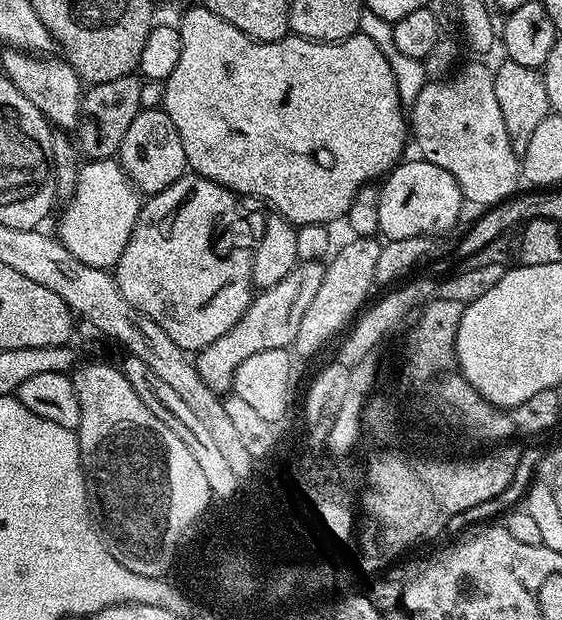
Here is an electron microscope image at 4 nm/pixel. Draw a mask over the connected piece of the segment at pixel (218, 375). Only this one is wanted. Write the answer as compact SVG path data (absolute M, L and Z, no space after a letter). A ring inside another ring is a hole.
M323 262L296 264L289 276L285 276L285 280L277 280L275 286L270 286L268 290L259 290L252 297L241 320L237 320L237 324L233 324L233 328L229 328L225 336L217 336L213 344L198 351L194 359L195 367L209 389L216 392L230 391L235 380L237 364L241 364L241 360L249 360L249 356L257 352L294 347L297 328L301 328L305 311L309 309L309 303L317 293L317 288L321 288L323 268Z

